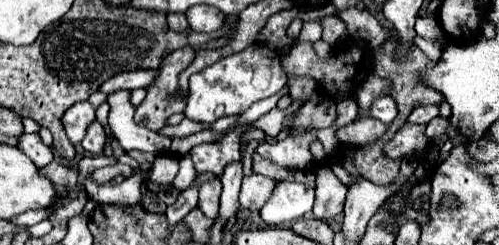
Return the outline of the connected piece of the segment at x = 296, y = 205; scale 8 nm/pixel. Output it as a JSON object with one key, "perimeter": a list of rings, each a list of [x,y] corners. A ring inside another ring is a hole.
{"perimeter":[[[279,181],[277,191],[261,209],[267,225],[287,225],[313,211],[315,189],[297,181]]]}

